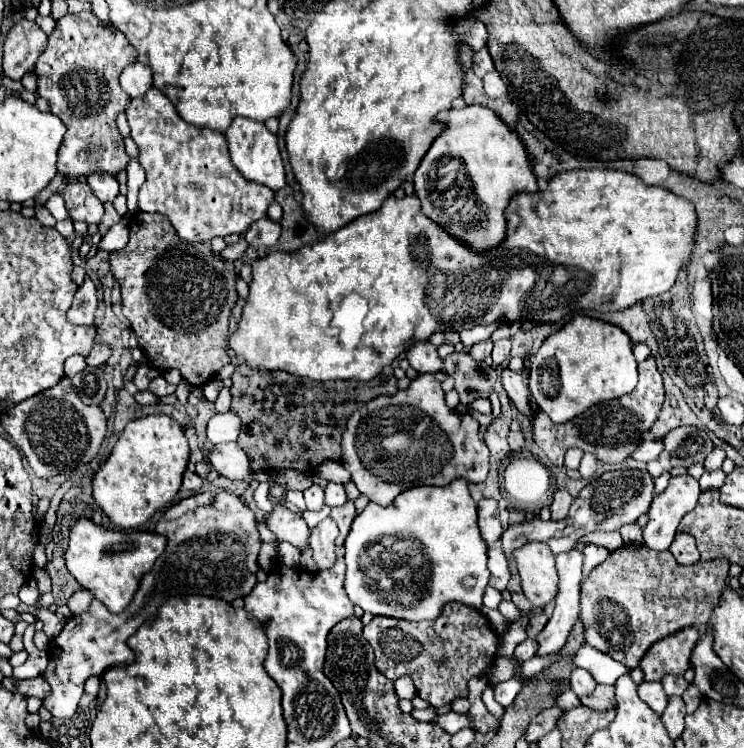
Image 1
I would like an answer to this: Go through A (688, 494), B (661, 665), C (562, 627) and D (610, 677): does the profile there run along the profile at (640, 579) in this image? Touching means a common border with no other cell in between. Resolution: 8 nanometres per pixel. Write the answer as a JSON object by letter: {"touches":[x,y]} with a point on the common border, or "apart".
{"A":{"touches":[653,548]},"B":{"touches":[663,638]},"C":{"touches":[580,599]},"D":{"touches":[608,654]}}

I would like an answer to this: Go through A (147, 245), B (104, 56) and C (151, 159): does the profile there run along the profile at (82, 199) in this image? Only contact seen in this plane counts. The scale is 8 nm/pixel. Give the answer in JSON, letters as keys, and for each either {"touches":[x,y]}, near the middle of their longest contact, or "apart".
{"A":"apart","B":{"touches":[76,178]},"C":"apart"}

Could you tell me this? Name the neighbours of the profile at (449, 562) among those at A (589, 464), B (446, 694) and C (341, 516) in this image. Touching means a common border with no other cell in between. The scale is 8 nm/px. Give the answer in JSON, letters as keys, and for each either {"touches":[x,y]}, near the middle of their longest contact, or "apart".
{"A":"apart","B":{"touches":[429,620]},"C":{"touches":[349,532]}}

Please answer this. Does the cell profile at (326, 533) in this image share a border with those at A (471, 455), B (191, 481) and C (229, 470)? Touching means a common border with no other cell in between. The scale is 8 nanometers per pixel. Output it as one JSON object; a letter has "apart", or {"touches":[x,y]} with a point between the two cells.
{"A":"apart","B":"apart","C":"apart"}

